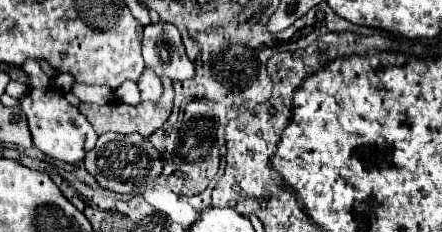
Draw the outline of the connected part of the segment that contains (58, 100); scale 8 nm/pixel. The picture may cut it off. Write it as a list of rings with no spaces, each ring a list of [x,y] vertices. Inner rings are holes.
[[[51,87],[49,89],[31,89],[19,101],[29,119],[33,143],[45,155],[65,161],[65,163],[77,163],[85,157],[87,151],[91,151],[95,147],[95,141],[97,141],[95,129],[91,127],[87,117],[79,113],[77,107],[67,103],[67,99],[61,93],[53,91]]]

